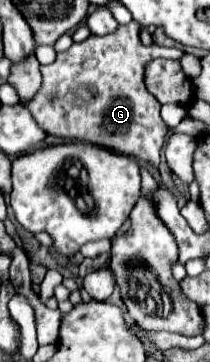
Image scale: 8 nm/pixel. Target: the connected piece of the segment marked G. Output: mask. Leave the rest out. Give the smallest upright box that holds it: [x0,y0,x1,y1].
[21,21,183,169]

